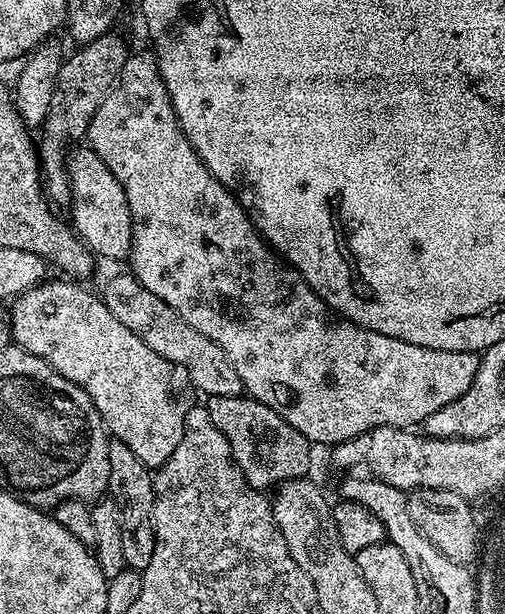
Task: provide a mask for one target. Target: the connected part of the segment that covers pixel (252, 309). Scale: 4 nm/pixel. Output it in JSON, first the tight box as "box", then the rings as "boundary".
{"box":[86,53,480,448],"boundary":[[[131,53],[126,59],[124,68],[120,68],[118,79],[114,82],[114,87],[108,92],[104,104],[92,116],[92,124],[86,130],[86,138],[91,150],[108,164],[112,176],[120,180],[120,188],[124,188],[124,196],[128,200],[128,208],[132,216],[132,244],[128,255],[129,269],[148,292],[160,296],[164,304],[172,307],[178,315],[196,332],[208,336],[208,340],[216,343],[228,356],[232,368],[240,376],[245,393],[258,402],[262,402],[268,408],[272,408],[296,432],[300,432],[311,444],[318,442],[325,448],[333,448],[340,442],[347,442],[350,438],[360,436],[369,430],[375,430],[381,426],[400,426],[403,428],[414,428],[425,423],[432,412],[440,412],[444,404],[452,404],[472,388],[472,380],[476,380],[476,372],[480,361],[479,355],[474,352],[444,352],[443,350],[433,350],[432,348],[420,348],[420,344],[408,344],[404,340],[396,340],[392,336],[384,336],[380,332],[366,330],[363,326],[356,325],[355,322],[347,322],[345,318],[334,313],[329,306],[323,302],[321,296],[316,293],[311,286],[304,281],[299,270],[287,264],[267,243],[261,234],[254,229],[254,224],[247,216],[246,210],[238,203],[230,191],[223,186],[208,172],[208,168],[198,159],[198,154],[191,148],[189,140],[184,136],[180,128],[178,118],[174,114],[174,109],[170,103],[170,97],[166,91],[164,80],[160,76],[158,59],[153,53],[146,54]]]}

